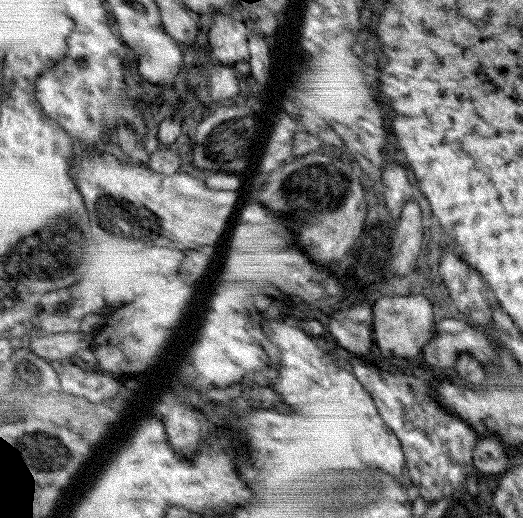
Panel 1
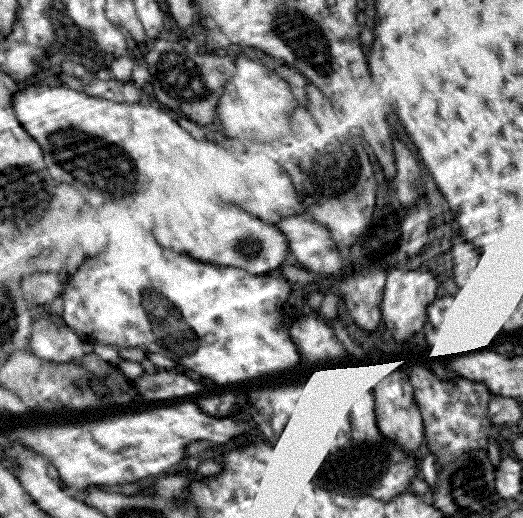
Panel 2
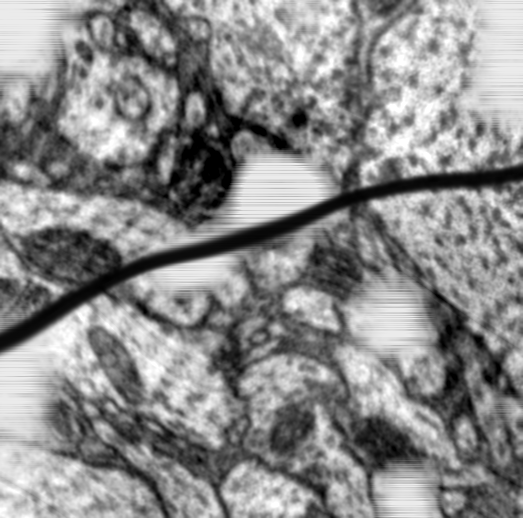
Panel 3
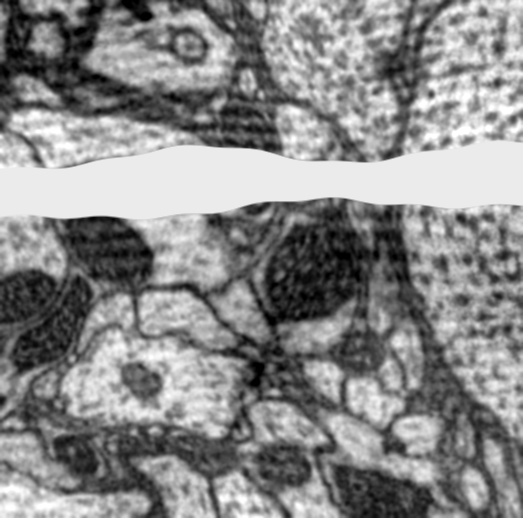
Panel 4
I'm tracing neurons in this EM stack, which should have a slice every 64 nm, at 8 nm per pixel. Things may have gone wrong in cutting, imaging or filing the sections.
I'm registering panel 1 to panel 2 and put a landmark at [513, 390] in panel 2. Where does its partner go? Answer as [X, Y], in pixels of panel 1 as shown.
[493, 437]

